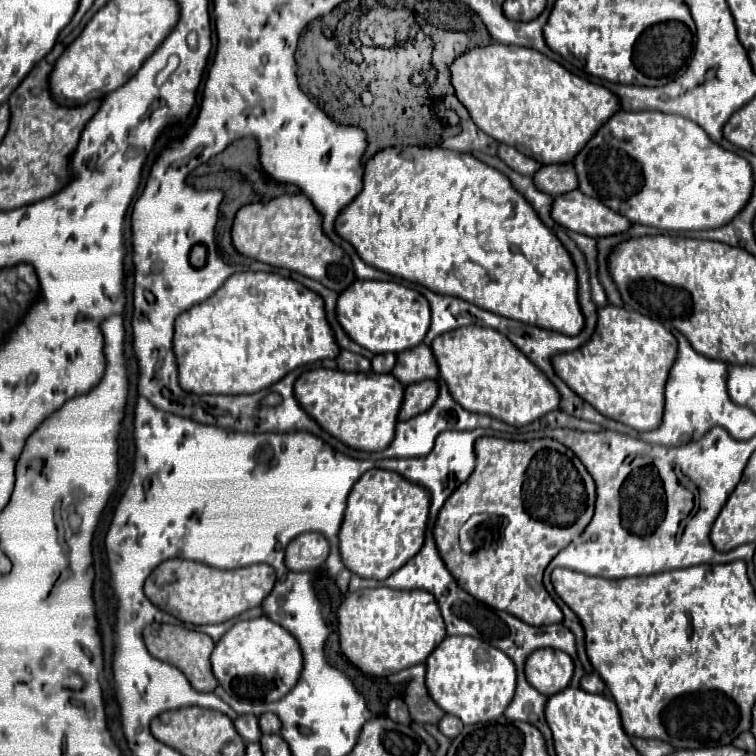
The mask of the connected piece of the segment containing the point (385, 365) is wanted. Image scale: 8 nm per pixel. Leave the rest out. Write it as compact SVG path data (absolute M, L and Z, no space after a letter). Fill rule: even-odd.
M395 353L375 355L375 357L371 359L371 365L373 365L373 371L375 371L375 373L391 373L391 369L395 367Z

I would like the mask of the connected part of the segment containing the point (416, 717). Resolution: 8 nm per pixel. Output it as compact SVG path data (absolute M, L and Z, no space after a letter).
M425 663L413 665L409 669L403 669L395 675L391 675L391 683L407 683L407 691L405 691L405 703L409 707L411 713L411 721L415 723L439 723L443 719L443 711L439 709L439 705L435 705L435 701L431 701L431 695L427 693L425 687Z

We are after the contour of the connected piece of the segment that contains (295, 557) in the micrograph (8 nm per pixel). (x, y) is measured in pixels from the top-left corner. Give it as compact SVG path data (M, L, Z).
M303 533L289 543L285 553L285 565L291 571L319 569L329 549L329 541L321 533Z

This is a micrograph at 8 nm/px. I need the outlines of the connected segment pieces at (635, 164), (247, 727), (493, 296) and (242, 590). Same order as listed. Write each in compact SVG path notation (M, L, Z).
M619 111L583 147L573 161L579 189L597 197L609 209L623 213L631 223L665 231L705 231L731 223L747 205L753 193L753 169L747 159L713 143L691 119L659 111Z
M239 715L235 719L235 729L247 743L257 743L261 737L259 719L255 715Z
M389 147L389 149L379 151L373 159L369 159L365 163L363 191L359 193L359 197L355 197L355 201L351 205L347 205L347 209L341 211L341 215L335 221L335 229L345 241L349 241L357 249L359 257L367 265L375 265L375 269L383 269L389 275L401 277L411 283L419 283L441 295L461 297L461 299L465 299L477 307L483 307L491 313L497 313L497 315L503 315L509 319L517 319L521 323L535 325L541 329L559 331L563 335L579 335L585 327L585 317L581 313L579 299L577 299L577 269L575 269L575 263L573 263L569 251L555 237L555 233L539 219L535 209L529 205L529 201L511 185L511 181L501 171L481 163L479 159L475 159L469 153L451 151L451 149L443 149L443 147Z
M169 559L169 561L163 561L161 565L157 565L155 573L151 573L147 577L145 595L149 597L151 603L155 603L155 607L159 607L161 611L165 611L185 623L209 625L209 623L229 621L233 617L239 617L247 609L259 607L265 601L265 597L273 591L273 587L275 587L275 569L271 565L249 565L249 567L241 567L241 569L223 571L223 569L207 567L203 563L187 561L187 559Z

